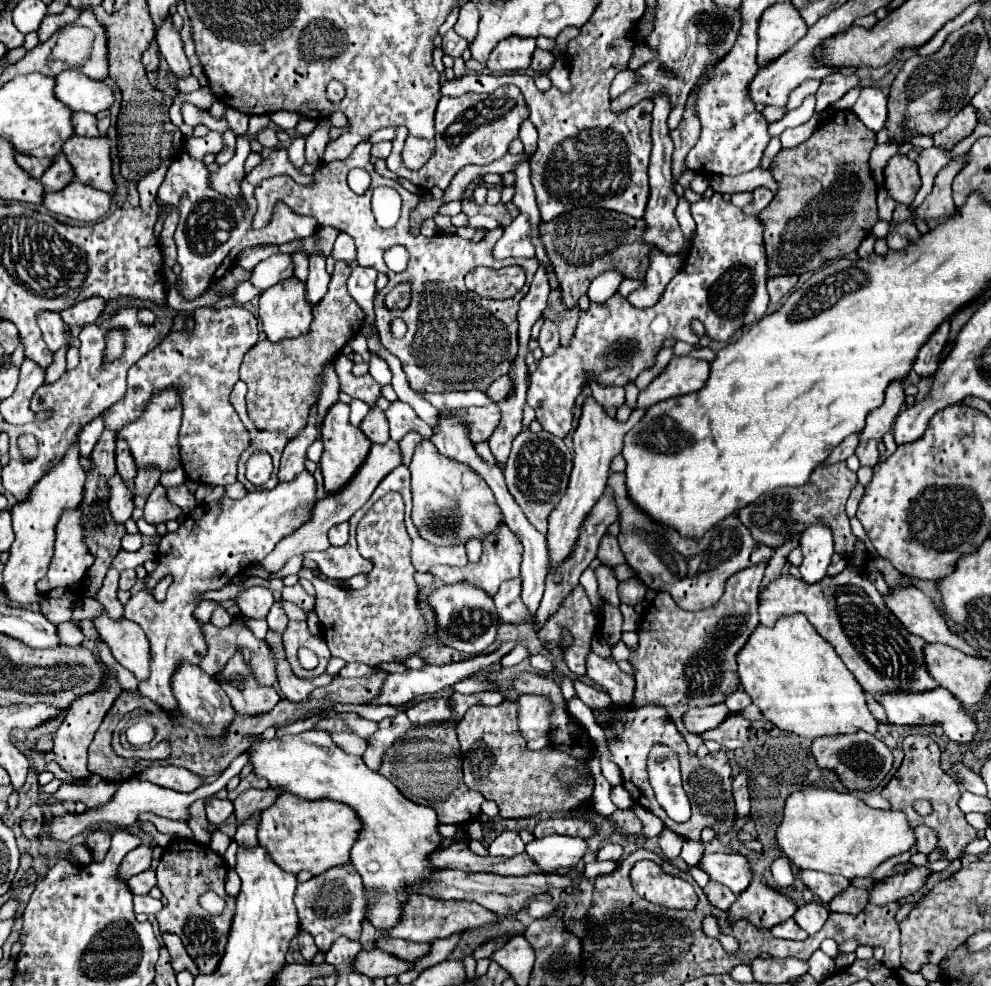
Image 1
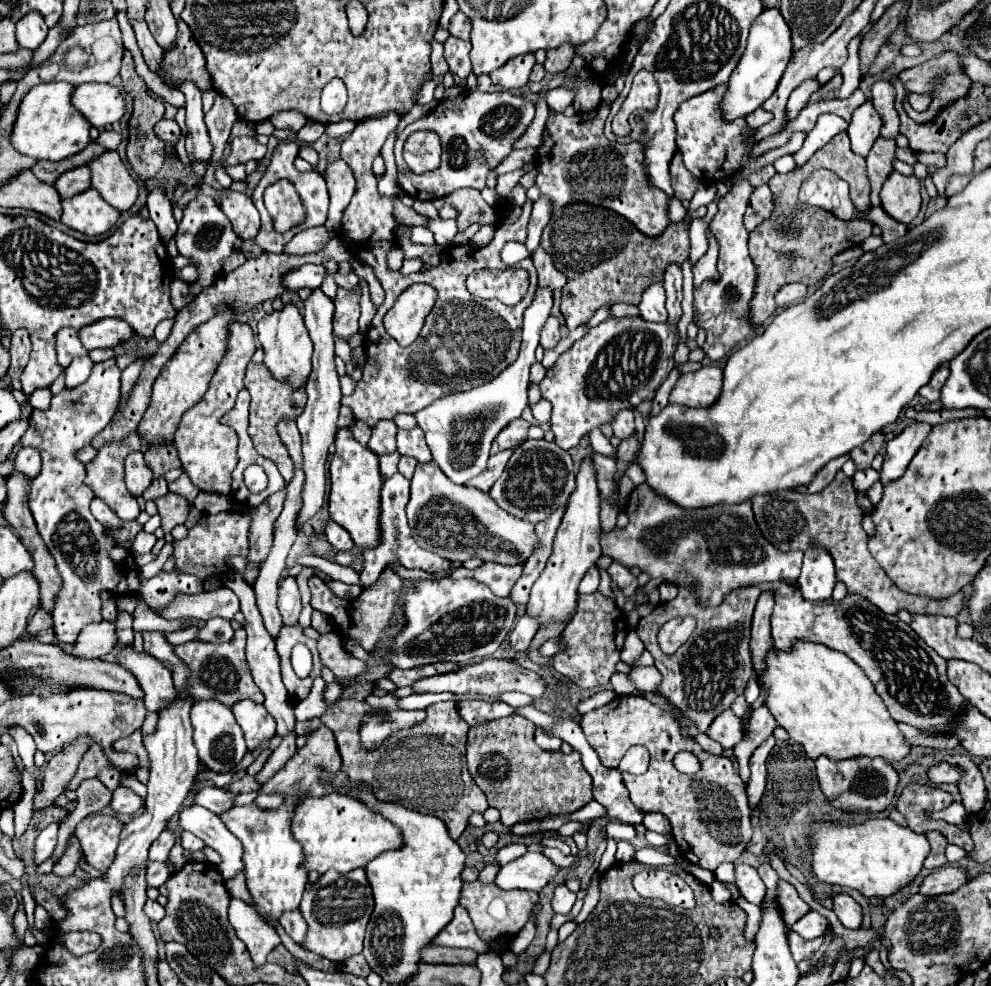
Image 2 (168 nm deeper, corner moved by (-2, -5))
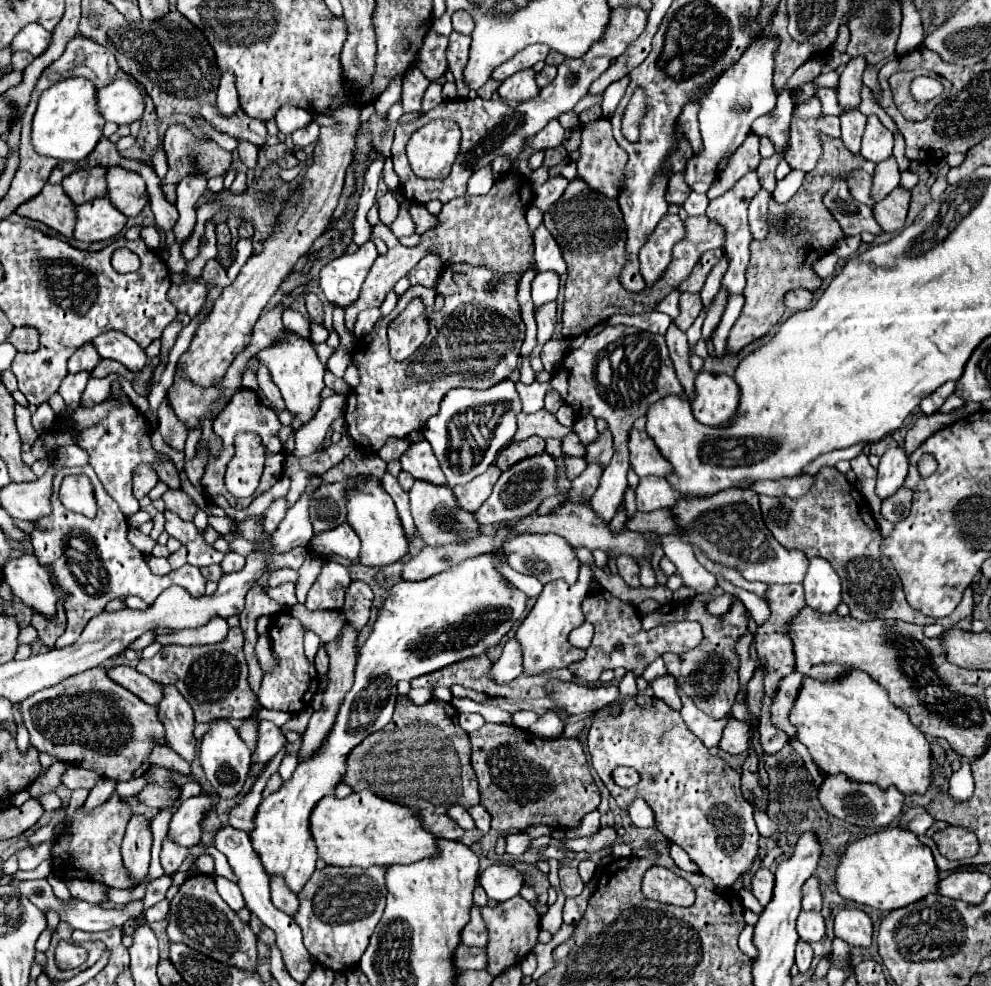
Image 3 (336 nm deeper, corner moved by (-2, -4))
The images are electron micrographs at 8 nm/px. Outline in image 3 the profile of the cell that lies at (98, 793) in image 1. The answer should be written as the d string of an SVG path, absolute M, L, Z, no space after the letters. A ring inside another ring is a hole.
M150 784L146 786L140 794L138 794L138 800L150 808L156 808L156 810L166 810L166 808L172 808L174 802L180 798L180 788L160 788L158 784Z

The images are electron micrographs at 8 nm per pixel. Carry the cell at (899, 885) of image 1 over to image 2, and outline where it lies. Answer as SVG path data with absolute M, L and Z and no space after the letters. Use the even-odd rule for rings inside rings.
M940 867L940 869L936 869L936 871L932 871L930 875L924 877L918 893L926 895L926 897L934 897L934 895L942 895L942 893L952 893L960 885L964 885L966 881L968 881L966 869Z

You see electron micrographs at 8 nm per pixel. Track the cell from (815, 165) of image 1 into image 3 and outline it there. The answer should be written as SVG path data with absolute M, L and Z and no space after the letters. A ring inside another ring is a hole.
M820 134L822 142L822 154L818 158L816 168L804 176L802 186L798 192L788 200L788 204L778 204L774 198L770 200L768 208L768 238L766 240L754 240L750 244L750 264L746 270L746 304L742 308L740 318L730 330L726 354L738 354L744 346L760 340L766 336L784 314L784 296L794 288L806 288L810 292L816 292L822 284L822 280L814 274L812 264L820 260L824 254L830 252L832 244L840 240L842 228L832 220L832 214L824 208L822 196L826 188L832 186L836 178L848 178L848 174L858 168L864 158L852 156L842 140Z

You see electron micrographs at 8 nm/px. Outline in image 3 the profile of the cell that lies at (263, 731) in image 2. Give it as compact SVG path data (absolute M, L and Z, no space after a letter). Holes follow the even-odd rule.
M260 720L258 724L258 748L254 752L254 762L256 764L268 764L280 748L286 744L286 738L282 736L280 728L268 720Z

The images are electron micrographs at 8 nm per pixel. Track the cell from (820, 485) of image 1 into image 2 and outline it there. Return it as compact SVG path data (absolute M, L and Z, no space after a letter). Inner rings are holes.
M838 471L834 481L820 493L806 495L800 491L780 491L774 495L756 495L752 497L752 511L762 535L780 551L806 551L810 545L826 547L834 559L836 575L840 581L846 583L848 591L864 595L884 613L896 613L900 609L906 609L910 613L934 613L956 617L958 611L964 607L962 593L940 601L932 601L928 597L904 593L894 585L894 581L884 573L884 569L878 565L878 561L866 547L868 535L860 525L862 511L856 501L856 489L852 479L846 477L842 471Z

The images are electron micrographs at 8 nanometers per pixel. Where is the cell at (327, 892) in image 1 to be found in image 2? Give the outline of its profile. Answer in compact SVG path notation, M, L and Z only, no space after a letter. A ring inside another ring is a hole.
M356 869L348 873L328 871L320 875L316 883L306 885L300 903L300 911L304 915L304 921L308 923L308 935L302 947L338 963L346 961L356 953L362 953L364 931L370 921L372 907L374 907L372 889L368 885L364 869Z

